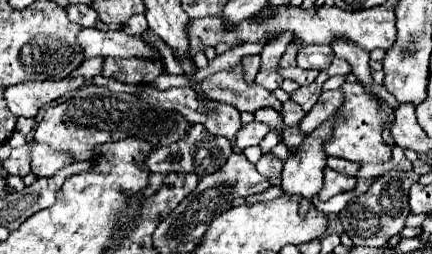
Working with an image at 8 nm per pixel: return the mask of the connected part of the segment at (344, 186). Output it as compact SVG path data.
M324 169L324 186L319 193L319 199L321 201L328 201L330 197L342 193L342 191L348 191L348 189L354 189L356 185L356 179L354 177L348 177L348 175L342 175L334 169Z

